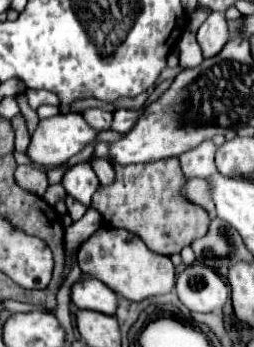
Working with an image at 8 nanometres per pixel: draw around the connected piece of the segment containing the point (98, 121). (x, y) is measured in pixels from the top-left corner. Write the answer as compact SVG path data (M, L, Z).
M90 107L90 109L86 109L86 111L82 111L82 115L84 115L84 119L90 123L90 125L94 125L98 131L102 131L102 129L106 129L108 125L110 125L110 111L104 111L104 109L94 109L94 107Z

